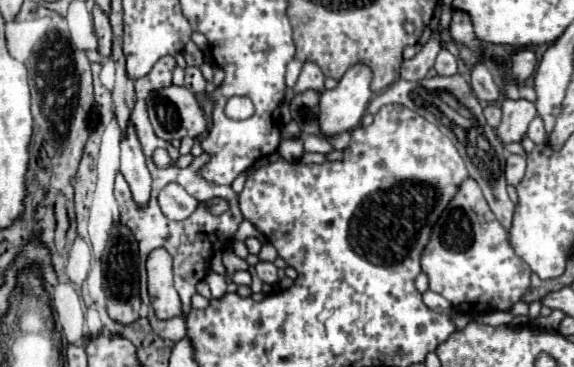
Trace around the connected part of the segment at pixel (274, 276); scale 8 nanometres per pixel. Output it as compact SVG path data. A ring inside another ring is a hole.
M258 262L256 276L266 284L276 284L278 282L278 268L272 262Z

